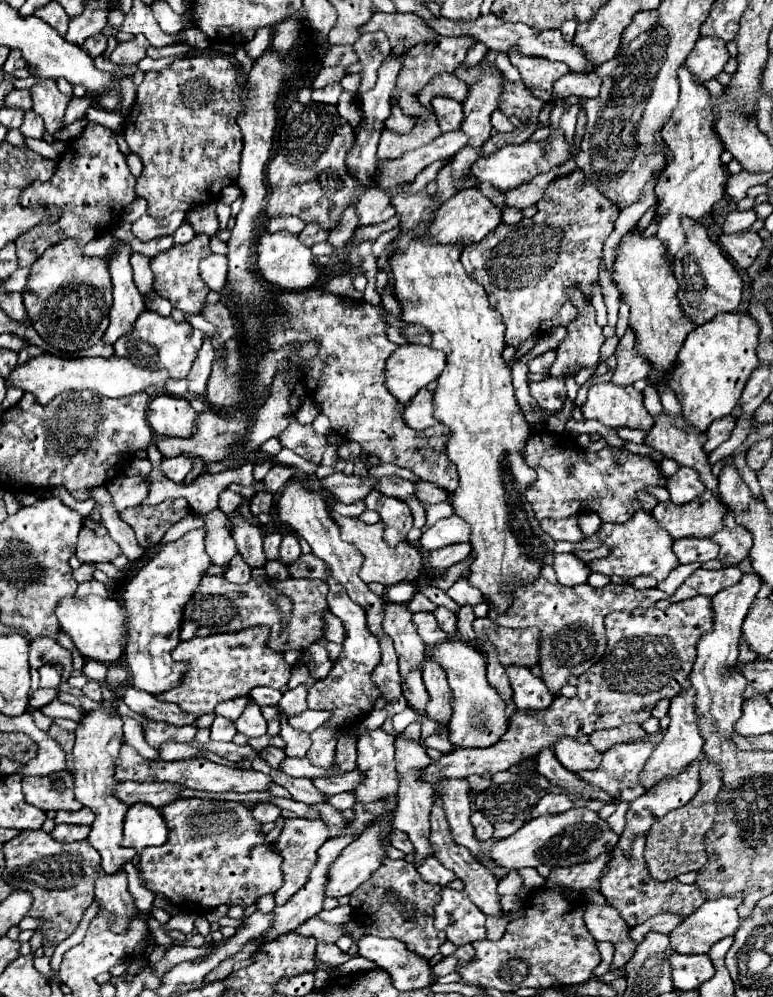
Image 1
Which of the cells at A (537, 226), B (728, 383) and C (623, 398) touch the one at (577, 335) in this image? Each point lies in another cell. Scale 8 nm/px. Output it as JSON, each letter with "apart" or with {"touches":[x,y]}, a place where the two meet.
{"A":{"touches":[573,302]},"B":"apart","C":"apart"}

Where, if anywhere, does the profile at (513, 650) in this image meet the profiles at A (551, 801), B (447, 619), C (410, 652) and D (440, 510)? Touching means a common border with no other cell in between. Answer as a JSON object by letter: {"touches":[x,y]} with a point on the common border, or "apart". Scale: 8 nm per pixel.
{"A":"apart","B":"apart","C":"apart","D":"apart"}

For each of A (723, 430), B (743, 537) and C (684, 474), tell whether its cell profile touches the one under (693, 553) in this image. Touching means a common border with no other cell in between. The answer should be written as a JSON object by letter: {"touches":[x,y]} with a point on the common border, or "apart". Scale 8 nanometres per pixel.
{"A":"apart","B":{"touches":[717,545]},"C":"apart"}

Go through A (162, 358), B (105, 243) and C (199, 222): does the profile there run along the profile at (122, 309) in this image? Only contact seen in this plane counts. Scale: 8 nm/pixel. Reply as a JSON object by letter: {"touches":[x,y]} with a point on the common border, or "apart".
{"A":{"touches":[133,327]},"B":{"touches":[111,250]},"C":"apart"}

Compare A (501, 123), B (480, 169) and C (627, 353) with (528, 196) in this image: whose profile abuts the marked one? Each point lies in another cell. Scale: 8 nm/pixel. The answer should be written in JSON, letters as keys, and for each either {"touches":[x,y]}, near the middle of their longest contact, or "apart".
{"A":"apart","B":{"touches":[531,178]},"C":"apart"}

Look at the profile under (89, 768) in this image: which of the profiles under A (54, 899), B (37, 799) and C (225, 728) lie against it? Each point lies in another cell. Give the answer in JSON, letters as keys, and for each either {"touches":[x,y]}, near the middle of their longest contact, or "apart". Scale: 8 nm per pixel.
{"A":{"touches":[98,854]},"B":{"touches":[74,792]},"C":"apart"}

